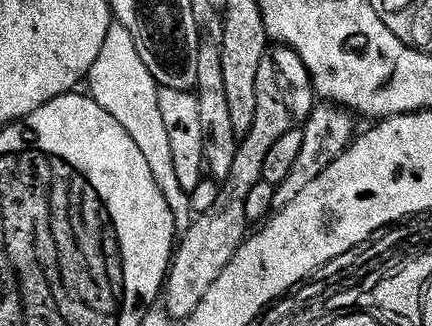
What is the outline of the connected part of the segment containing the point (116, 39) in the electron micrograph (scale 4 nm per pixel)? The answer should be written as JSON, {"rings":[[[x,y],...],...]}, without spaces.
{"rings":[[[110,32],[106,36],[101,50],[89,65],[88,82],[89,97],[95,100],[95,104],[99,104],[99,108],[103,108],[103,112],[119,120],[119,125],[127,131],[127,136],[131,136],[139,152],[143,152],[147,168],[151,168],[151,176],[155,184],[159,184],[159,192],[163,192],[163,198],[170,204],[184,203],[187,191],[175,177],[175,170],[171,165],[171,148],[167,141],[167,128],[163,125],[163,116],[159,116],[157,107],[159,87],[151,72],[147,72],[147,64],[139,60],[139,52],[135,52],[135,44],[127,32]]]}

